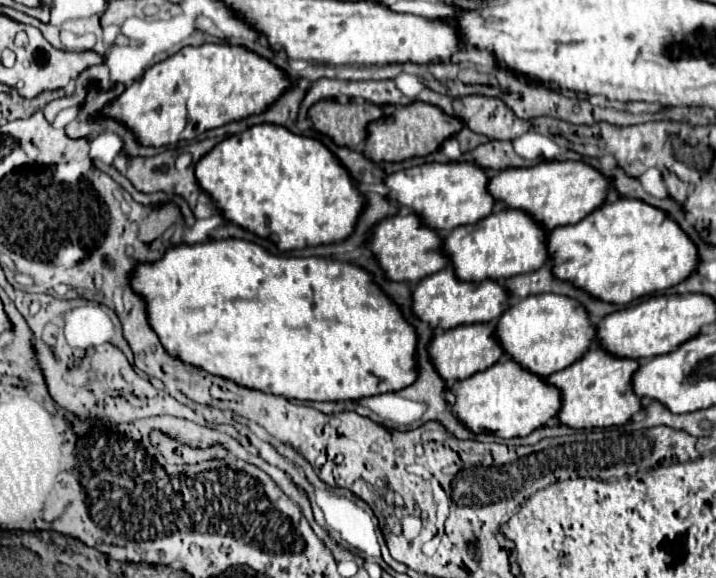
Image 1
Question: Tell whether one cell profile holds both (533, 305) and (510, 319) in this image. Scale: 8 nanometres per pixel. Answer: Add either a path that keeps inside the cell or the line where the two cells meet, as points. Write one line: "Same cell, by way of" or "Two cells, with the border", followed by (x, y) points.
Same cell, by way of (524, 310), (515, 326)

